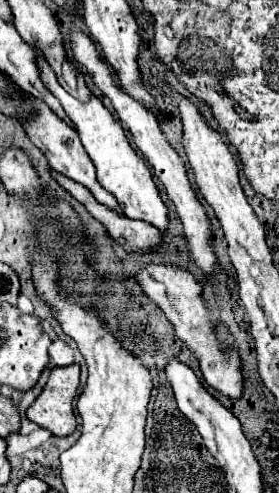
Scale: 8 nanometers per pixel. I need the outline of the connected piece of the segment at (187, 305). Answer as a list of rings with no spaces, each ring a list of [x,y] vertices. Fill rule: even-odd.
[[[146,263],[142,267],[142,271],[136,275],[136,281],[142,287],[142,291],[146,295],[150,293],[150,299],[164,311],[166,319],[174,327],[176,337],[196,355],[206,383],[212,385],[214,389],[218,389],[220,393],[224,393],[232,399],[238,399],[242,395],[240,359],[236,353],[224,355],[220,351],[220,345],[218,345],[214,331],[210,327],[210,321],[208,321],[208,309],[204,307],[204,303],[200,299],[202,287],[198,285],[198,281],[186,269],[174,267],[174,265],[164,265],[164,263]]]

